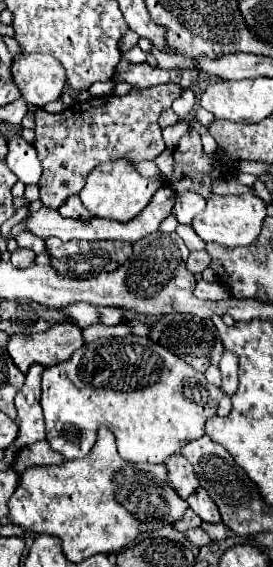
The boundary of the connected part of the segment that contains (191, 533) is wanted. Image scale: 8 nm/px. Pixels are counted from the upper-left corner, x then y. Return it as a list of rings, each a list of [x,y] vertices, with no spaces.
[[[197,528],[197,530],[188,530],[185,532],[185,536],[187,536],[189,542],[191,542],[193,546],[197,546],[197,548],[203,548],[203,546],[211,544],[211,538],[209,538],[201,528]]]

